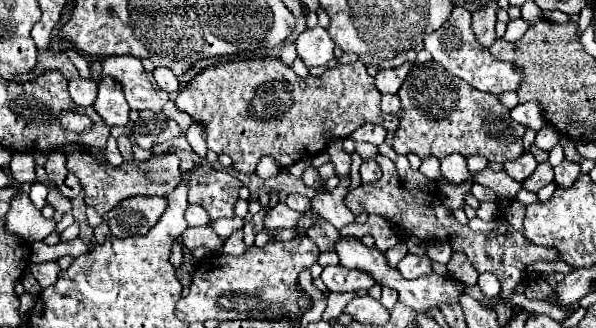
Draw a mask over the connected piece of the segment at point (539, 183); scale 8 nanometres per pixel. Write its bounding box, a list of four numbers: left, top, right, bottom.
[522,161,554,193]

